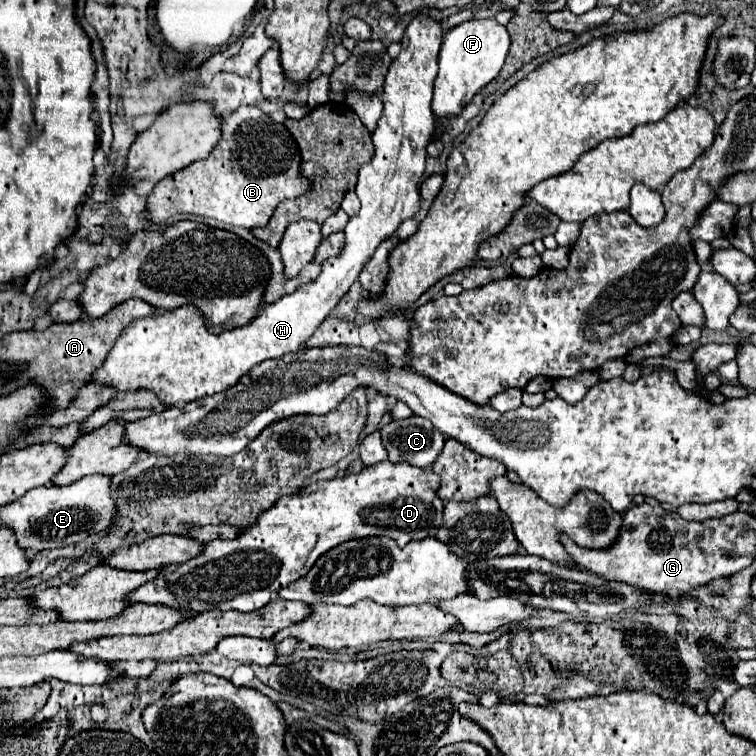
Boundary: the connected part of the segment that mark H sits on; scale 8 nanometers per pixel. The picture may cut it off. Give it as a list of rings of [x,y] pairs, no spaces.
[[[417,14],[405,28],[401,52],[391,62],[381,92],[383,116],[373,132],[375,156],[359,170],[355,192],[361,200],[361,210],[351,216],[345,226],[345,246],[339,256],[323,262],[323,270],[315,280],[273,304],[265,304],[259,316],[247,326],[221,334],[211,334],[205,328],[205,318],[195,306],[181,306],[167,312],[159,310],[155,318],[135,320],[123,330],[123,336],[119,336],[119,342],[111,348],[111,356],[107,356],[103,366],[93,374],[93,382],[115,386],[119,392],[149,388],[155,390],[167,406],[183,406],[195,398],[229,390],[253,366],[269,358],[297,352],[349,292],[353,282],[357,282],[363,264],[369,262],[377,246],[393,236],[403,220],[415,218],[419,212],[419,180],[425,172],[425,148],[435,130],[431,96],[441,42],[443,28],[427,14]]]

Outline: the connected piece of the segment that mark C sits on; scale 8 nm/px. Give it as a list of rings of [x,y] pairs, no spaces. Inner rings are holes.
[[[421,416],[393,420],[381,428],[381,438],[391,462],[405,460],[423,468],[437,460],[445,444],[443,432]]]

